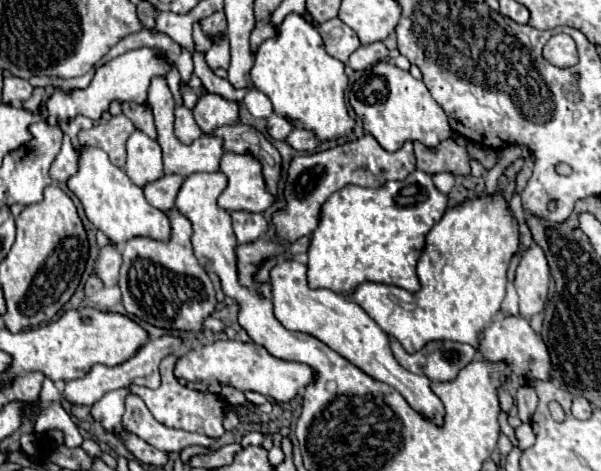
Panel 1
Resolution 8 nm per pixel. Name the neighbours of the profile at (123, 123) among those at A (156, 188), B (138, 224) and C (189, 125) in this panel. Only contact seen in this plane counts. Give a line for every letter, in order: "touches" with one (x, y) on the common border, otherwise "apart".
A: apart
B: touches (105, 153)
C: apart

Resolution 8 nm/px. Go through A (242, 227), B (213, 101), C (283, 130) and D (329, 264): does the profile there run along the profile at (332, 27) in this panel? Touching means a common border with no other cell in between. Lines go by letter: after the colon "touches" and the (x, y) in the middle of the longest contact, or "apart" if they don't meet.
A: apart
B: apart
C: apart
D: apart

